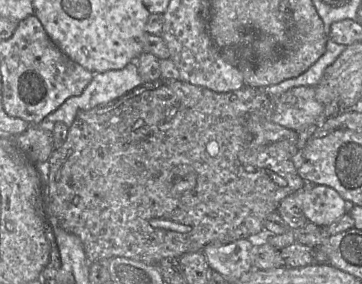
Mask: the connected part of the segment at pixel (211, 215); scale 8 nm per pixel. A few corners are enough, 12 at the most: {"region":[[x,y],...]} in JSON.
{"region":[[180,79],[46,164],[89,263],[262,239],[308,185],[274,97]]}

